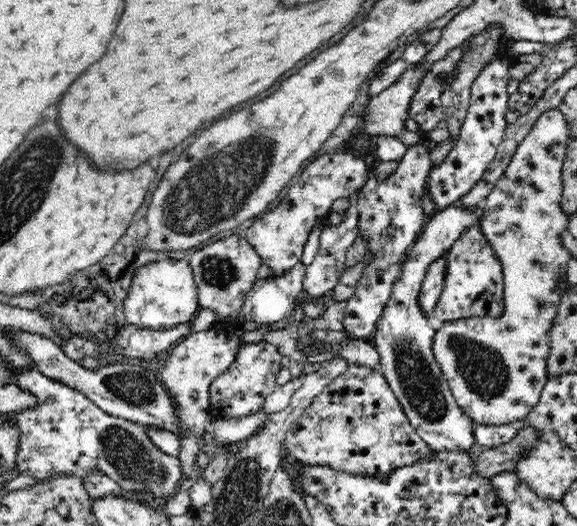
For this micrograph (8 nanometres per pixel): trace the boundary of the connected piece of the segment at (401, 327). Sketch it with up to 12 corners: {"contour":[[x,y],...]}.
{"contour":[[428,217],[368,339],[411,426],[435,451],[471,451],[418,303],[427,268],[482,220]]}

